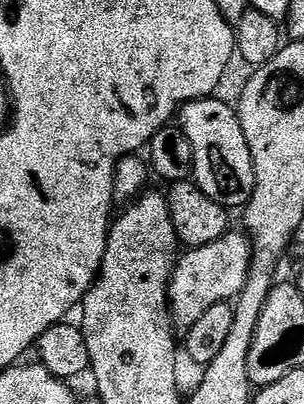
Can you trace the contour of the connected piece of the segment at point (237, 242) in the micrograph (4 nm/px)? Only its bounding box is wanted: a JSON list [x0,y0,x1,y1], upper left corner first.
[170,232,251,332]

